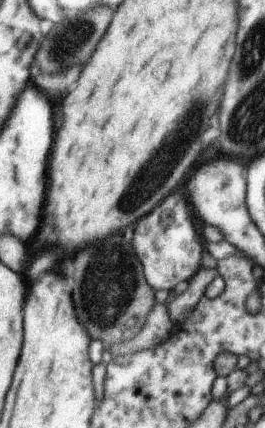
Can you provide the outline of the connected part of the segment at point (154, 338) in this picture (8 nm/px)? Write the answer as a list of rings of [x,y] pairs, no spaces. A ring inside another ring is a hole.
[[[156,302],[148,310],[142,330],[128,341],[110,345],[112,356],[146,350],[159,345],[170,334],[171,323],[166,305],[163,302]]]

